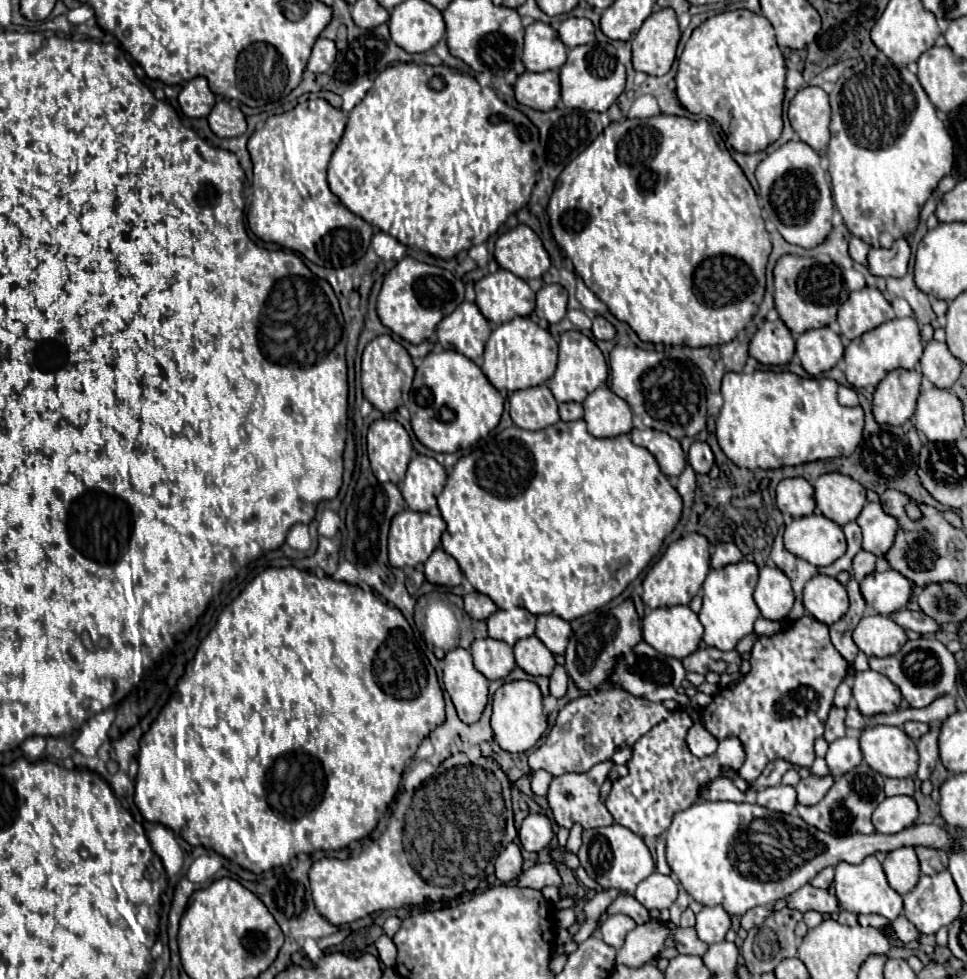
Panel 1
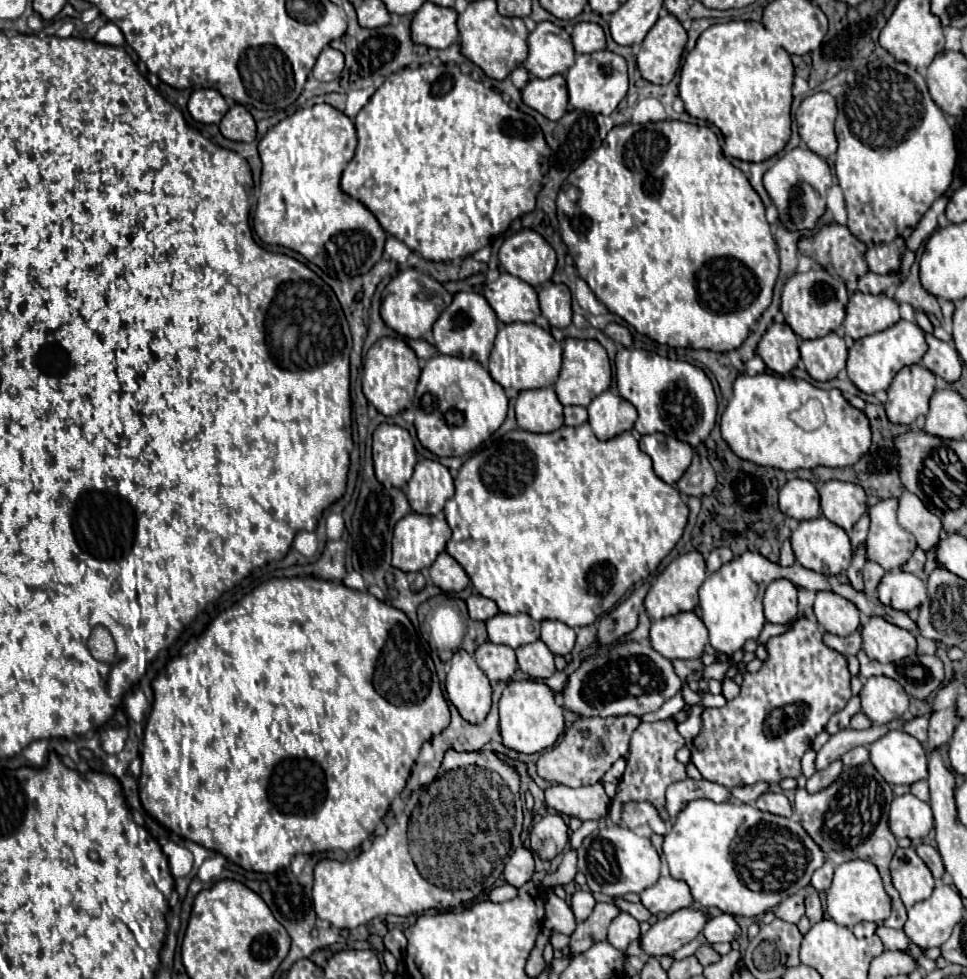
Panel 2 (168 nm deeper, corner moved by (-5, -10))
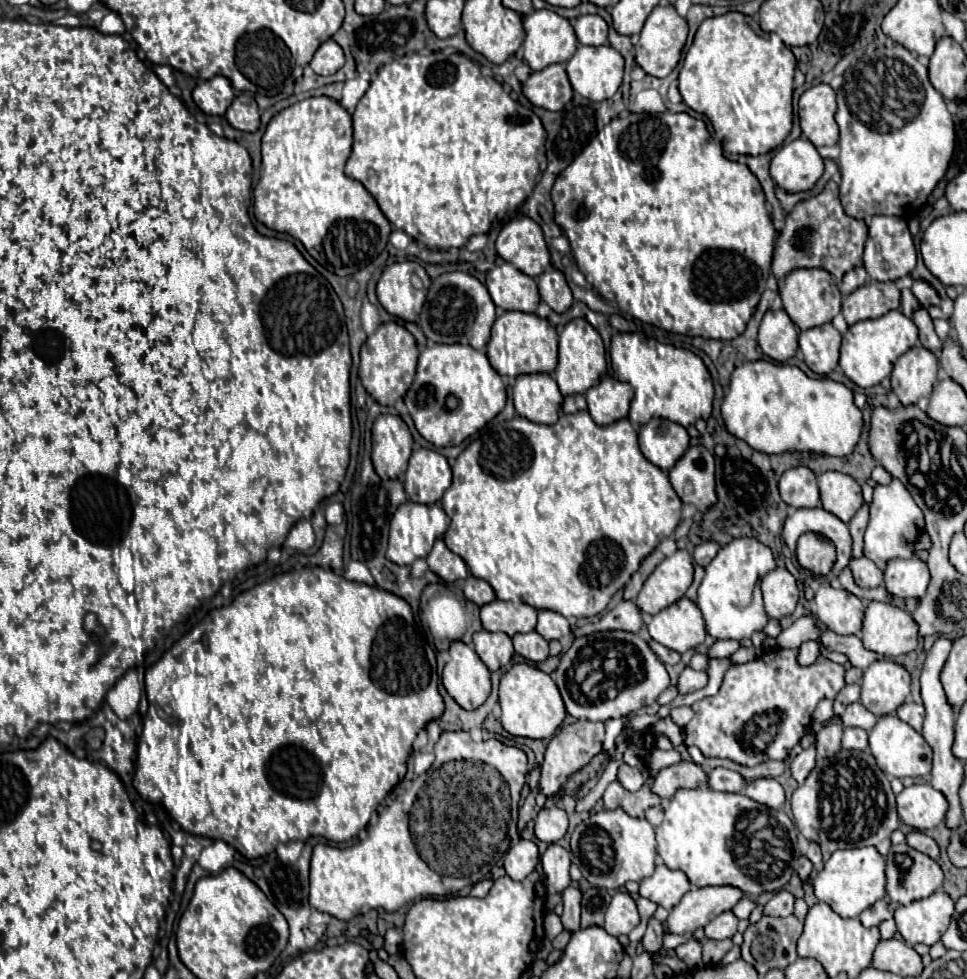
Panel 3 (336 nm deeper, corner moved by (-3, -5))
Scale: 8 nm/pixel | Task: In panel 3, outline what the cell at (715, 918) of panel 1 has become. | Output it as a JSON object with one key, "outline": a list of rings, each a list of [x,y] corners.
{"outline":[[[723,912],[705,926],[705,936],[713,938],[713,940],[731,938],[737,932],[737,922],[739,920],[735,918],[733,912]]]}

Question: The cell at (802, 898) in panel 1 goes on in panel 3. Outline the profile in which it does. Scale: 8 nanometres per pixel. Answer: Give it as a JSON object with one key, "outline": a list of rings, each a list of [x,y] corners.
{"outline":[[[781,890],[765,904],[765,914],[767,916],[791,916],[793,904],[795,904],[795,896]]]}

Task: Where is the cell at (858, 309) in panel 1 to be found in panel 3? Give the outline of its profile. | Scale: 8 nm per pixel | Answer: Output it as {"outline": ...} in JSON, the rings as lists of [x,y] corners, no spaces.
{"outline":[[[871,280],[865,286],[851,292],[847,298],[843,298],[843,316],[847,324],[857,324],[861,320],[873,320],[881,318],[891,310],[899,308],[901,294],[895,286],[895,282],[877,282]]]}

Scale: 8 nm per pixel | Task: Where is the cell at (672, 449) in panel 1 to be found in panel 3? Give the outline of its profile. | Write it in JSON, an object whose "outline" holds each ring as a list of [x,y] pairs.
{"outline":[[[653,418],[639,430],[639,448],[649,462],[667,472],[675,466],[675,460],[687,452],[689,434],[671,420]]]}

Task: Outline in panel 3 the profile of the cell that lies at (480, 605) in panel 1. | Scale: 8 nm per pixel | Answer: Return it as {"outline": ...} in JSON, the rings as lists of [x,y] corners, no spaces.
{"outline":[[[469,576],[469,578],[465,580],[463,592],[465,592],[467,600],[475,602],[477,606],[489,604],[489,602],[495,600],[495,592],[493,592],[493,588],[491,588],[485,580],[479,580],[479,578],[473,578],[473,576]]]}

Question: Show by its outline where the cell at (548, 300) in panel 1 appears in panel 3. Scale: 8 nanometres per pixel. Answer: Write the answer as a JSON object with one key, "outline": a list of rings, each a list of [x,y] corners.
{"outline":[[[549,268],[547,272],[543,272],[537,278],[537,284],[539,284],[541,300],[545,304],[549,304],[557,314],[563,314],[565,310],[571,308],[573,296],[571,296],[571,290],[569,290],[569,286],[565,282],[563,272],[559,272],[555,268]]]}

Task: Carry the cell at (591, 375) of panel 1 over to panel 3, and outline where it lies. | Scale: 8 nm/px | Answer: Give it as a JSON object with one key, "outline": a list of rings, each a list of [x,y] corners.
{"outline":[[[583,318],[571,320],[559,336],[559,364],[555,368],[555,380],[559,384],[561,394],[563,396],[585,394],[589,388],[599,384],[599,380],[603,380],[605,370],[607,370],[605,348],[597,330]]]}

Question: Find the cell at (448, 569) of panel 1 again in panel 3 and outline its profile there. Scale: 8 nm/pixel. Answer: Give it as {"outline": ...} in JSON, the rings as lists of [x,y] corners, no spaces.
{"outline":[[[439,538],[431,550],[431,554],[427,556],[427,566],[431,572],[435,572],[441,580],[445,582],[455,582],[455,580],[463,580],[467,578],[467,564],[463,562],[463,558],[459,558],[457,554],[453,554],[445,542]]]}

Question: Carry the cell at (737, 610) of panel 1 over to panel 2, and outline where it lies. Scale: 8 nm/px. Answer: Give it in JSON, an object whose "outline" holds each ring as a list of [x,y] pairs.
{"outline":[[[745,551],[739,557],[733,557],[729,563],[721,565],[715,573],[711,573],[701,589],[699,589],[699,607],[701,607],[701,619],[705,623],[705,627],[709,629],[709,641],[713,645],[713,649],[733,655],[735,651],[739,651],[745,641],[749,639],[757,639],[763,625],[765,625],[765,617],[763,617],[763,593],[767,589],[767,585],[775,579],[789,579],[791,583],[795,583],[797,587],[805,587],[805,589],[813,589],[813,591],[833,591],[849,601],[853,601],[857,605],[857,609],[871,617],[871,615],[879,615],[885,617],[889,623],[903,627],[907,631],[917,631],[915,621],[911,621],[907,617],[907,613],[897,611],[889,605],[883,605],[877,597],[867,595],[863,591],[853,589],[851,585],[843,585],[837,581],[837,577],[821,577],[819,573],[813,573],[809,569],[803,569],[801,565],[791,565],[791,567],[781,567],[777,563],[771,563],[767,557],[763,557],[761,553],[753,553],[753,551]]]}

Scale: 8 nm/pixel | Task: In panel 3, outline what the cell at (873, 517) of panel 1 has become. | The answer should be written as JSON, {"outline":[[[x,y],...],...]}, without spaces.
{"outline":[[[893,480],[887,486],[877,484],[873,490],[873,502],[871,502],[871,518],[869,526],[865,530],[865,548],[863,554],[873,560],[881,570],[891,558],[911,558],[913,556],[913,544],[919,538],[919,534],[925,528],[923,512],[915,504],[913,496],[907,492],[905,484],[899,480]]]}

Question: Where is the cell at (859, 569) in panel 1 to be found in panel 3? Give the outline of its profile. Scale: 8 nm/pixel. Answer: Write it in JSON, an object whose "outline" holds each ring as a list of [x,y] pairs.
{"outline":[[[865,556],[853,558],[849,566],[853,570],[853,578],[859,588],[877,588],[883,584],[883,572]]]}

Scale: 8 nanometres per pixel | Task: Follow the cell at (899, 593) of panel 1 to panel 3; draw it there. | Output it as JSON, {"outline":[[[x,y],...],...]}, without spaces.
{"outline":[[[919,558],[891,560],[885,568],[885,588],[895,598],[923,598],[927,584],[929,570]]]}

